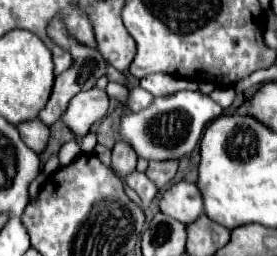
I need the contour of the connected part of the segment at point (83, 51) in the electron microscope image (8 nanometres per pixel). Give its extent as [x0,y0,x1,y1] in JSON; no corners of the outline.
[39,21,105,127]

